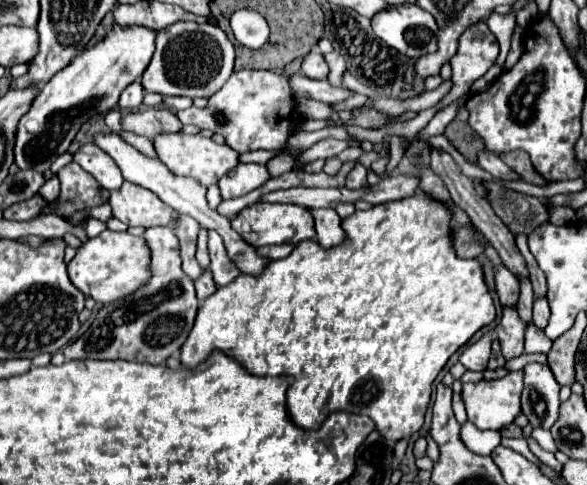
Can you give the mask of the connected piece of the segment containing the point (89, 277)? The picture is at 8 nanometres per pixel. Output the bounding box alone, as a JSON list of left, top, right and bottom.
[68,230,152,304]

